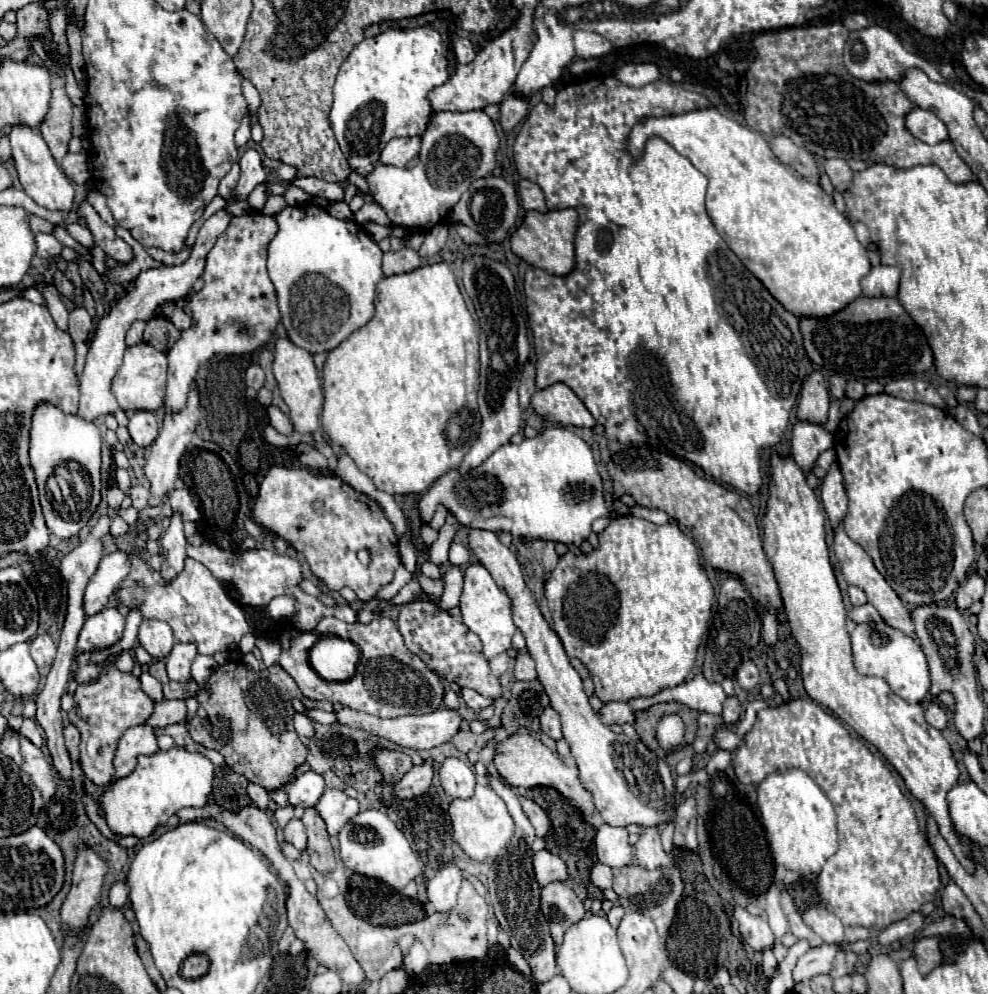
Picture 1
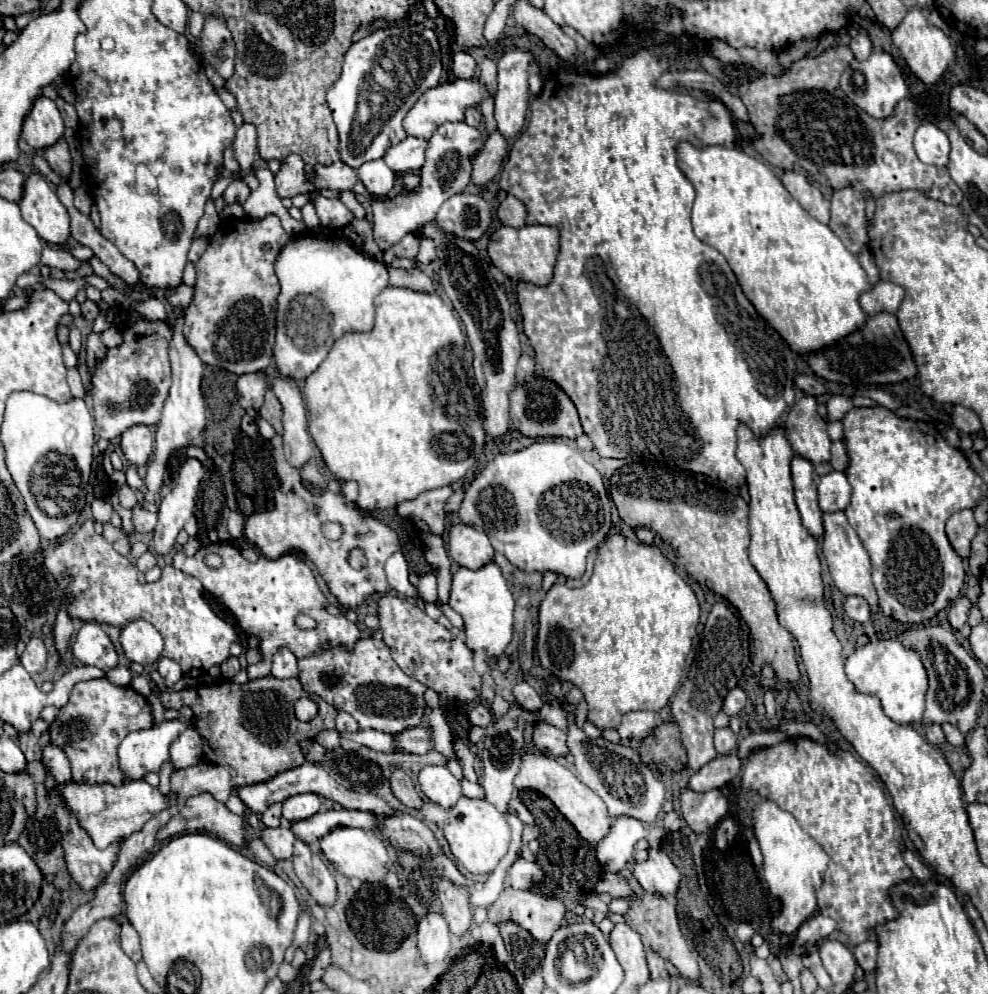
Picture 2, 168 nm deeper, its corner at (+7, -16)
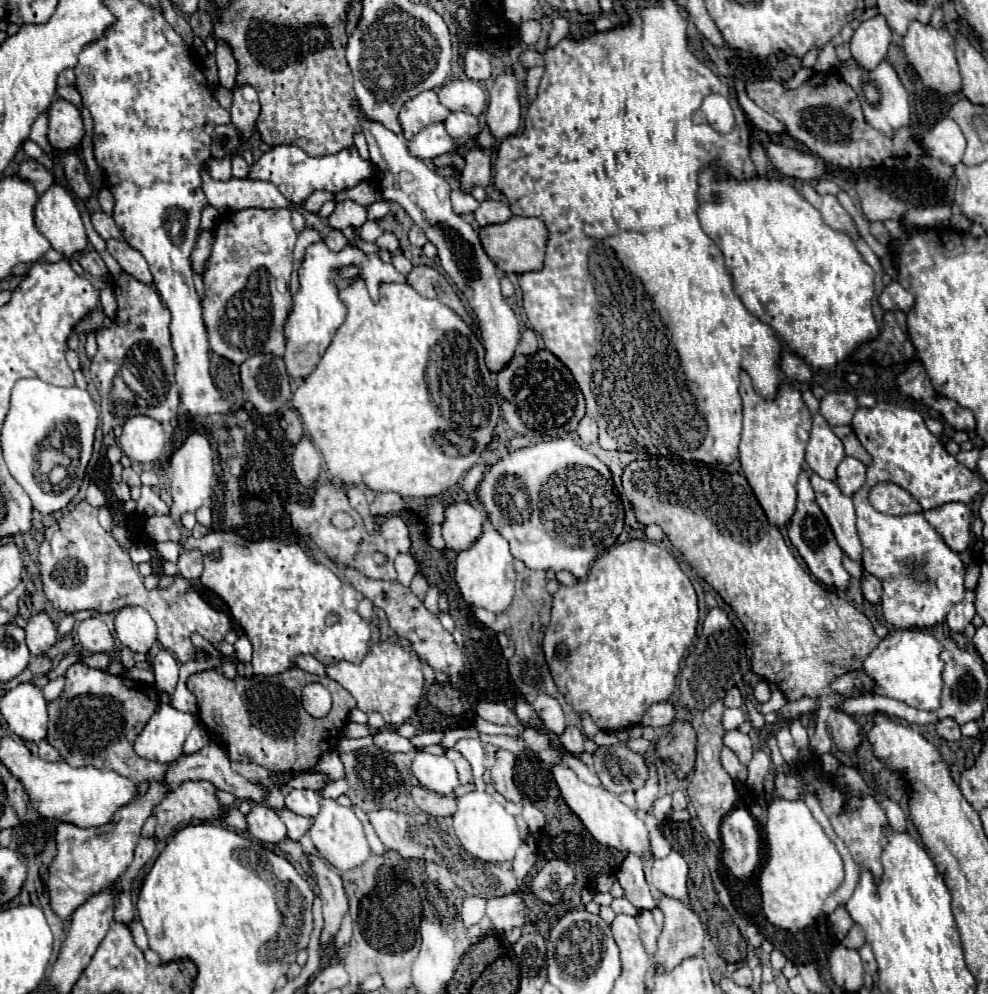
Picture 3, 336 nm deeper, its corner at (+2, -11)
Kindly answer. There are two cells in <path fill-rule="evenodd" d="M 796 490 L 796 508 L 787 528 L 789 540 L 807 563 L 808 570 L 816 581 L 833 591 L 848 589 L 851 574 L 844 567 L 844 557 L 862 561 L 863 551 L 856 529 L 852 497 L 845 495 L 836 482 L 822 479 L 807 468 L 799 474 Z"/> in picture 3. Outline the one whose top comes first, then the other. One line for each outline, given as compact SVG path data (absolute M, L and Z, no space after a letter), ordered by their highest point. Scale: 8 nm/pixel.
M806 468L799 474L796 490L796 508L787 528L789 540L793 543L793 547L799 551L799 555L805 560L804 562L807 563L808 570L816 581L833 591L848 589L851 583L851 574L844 567L843 560L846 554L837 544L829 521L816 503L815 493L809 480L809 469Z
M809 471L809 480L817 505L825 514L837 544L853 561L862 561L861 540L856 529L856 512L852 497L845 495L834 481L822 479Z

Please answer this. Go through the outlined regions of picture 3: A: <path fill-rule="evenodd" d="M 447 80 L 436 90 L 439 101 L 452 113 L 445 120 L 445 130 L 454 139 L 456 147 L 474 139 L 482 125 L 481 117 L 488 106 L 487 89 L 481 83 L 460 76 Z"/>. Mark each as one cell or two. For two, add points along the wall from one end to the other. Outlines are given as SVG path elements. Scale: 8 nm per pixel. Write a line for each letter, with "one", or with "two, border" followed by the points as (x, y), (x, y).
A: two, border (452, 112), (469, 112), (479, 118)

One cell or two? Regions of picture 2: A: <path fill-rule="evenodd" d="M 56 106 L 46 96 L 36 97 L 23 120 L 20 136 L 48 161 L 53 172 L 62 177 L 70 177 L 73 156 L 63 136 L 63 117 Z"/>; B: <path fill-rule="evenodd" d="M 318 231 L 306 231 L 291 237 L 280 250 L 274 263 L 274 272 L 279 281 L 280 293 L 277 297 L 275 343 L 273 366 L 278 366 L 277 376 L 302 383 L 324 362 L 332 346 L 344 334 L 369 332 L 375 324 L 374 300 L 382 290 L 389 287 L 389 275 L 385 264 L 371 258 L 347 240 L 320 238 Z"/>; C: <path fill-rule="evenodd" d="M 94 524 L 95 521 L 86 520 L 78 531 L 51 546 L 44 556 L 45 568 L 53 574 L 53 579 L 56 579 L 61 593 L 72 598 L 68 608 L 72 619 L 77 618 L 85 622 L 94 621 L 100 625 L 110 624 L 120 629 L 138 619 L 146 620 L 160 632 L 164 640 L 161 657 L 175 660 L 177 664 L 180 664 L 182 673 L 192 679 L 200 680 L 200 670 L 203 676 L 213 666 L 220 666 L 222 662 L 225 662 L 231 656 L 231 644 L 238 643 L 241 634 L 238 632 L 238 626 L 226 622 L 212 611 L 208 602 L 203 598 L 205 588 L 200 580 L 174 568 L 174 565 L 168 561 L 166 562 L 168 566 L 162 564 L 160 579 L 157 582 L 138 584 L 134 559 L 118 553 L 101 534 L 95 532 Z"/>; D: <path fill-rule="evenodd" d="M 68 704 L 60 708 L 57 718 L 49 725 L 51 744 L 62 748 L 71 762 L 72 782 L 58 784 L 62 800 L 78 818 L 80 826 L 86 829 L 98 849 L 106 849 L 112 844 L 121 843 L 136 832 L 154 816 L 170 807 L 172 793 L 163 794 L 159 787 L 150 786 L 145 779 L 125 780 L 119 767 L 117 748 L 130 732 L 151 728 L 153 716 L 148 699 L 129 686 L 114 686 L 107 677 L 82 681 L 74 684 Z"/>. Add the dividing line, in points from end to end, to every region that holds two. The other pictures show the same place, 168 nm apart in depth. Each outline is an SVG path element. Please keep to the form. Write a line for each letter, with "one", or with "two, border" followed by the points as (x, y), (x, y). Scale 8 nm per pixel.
A: two, border (62, 134), (55, 142), (44, 147), (39, 153)
B: one
C: one
D: two, border (73, 781), (91, 784), (111, 783), (113, 785), (119, 785), (125, 781)

